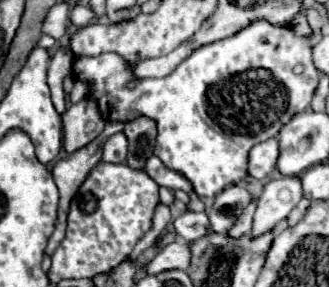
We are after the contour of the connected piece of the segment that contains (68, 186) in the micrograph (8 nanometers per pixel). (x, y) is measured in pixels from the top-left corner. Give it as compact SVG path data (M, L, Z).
M106 123L106 129L86 147L70 153L68 157L60 159L54 169L54 183L60 191L60 203L58 203L58 221L56 221L56 229L48 241L46 247L46 255L52 255L56 251L56 247L62 243L64 239L64 231L66 231L66 215L68 215L68 207L70 201L74 197L74 193L78 191L78 187L82 185L82 181L88 177L88 173L96 167L96 163L102 159L102 147L106 143L106 139L110 135L114 135L116 131L122 131L124 125L122 123Z

